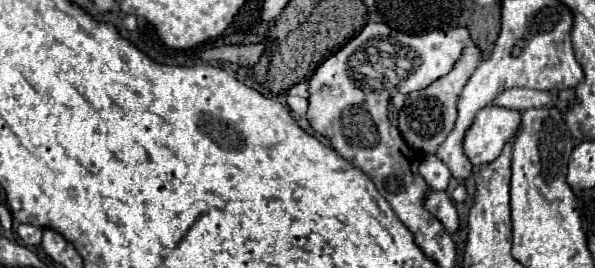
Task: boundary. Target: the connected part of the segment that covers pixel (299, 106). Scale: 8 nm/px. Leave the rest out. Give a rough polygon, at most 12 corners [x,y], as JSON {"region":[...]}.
{"region":[[288,97],[288,107],[304,115],[308,111],[308,99]]}

